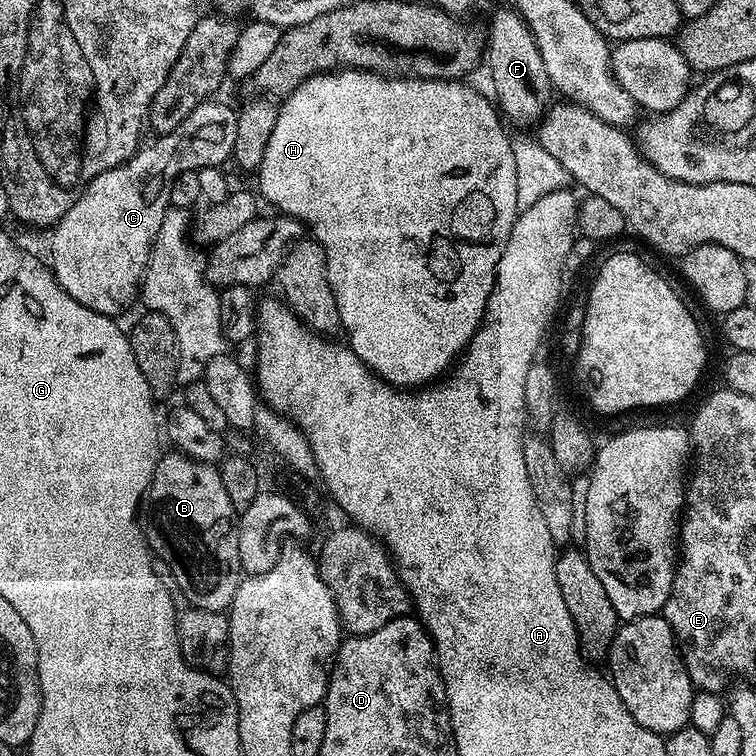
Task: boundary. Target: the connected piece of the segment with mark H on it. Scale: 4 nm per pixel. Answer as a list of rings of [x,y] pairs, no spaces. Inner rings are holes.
[[[341,68],[334,72],[322,72],[319,76],[311,76],[309,80],[303,80],[290,95],[283,97],[282,103],[279,105],[276,113],[274,128],[270,130],[270,140],[266,142],[266,152],[262,154],[262,162],[258,169],[261,192],[259,192],[259,195],[261,197],[264,195],[265,198],[276,207],[273,209],[275,209],[277,213],[285,216],[292,216],[294,219],[300,221],[301,225],[308,227],[309,224],[309,226],[312,227],[311,235],[322,246],[322,250],[326,254],[326,274],[328,275],[328,281],[332,287],[334,298],[338,302],[340,328],[342,332],[348,335],[348,337],[346,337],[348,347],[352,348],[354,354],[358,354],[360,361],[362,361],[371,372],[375,372],[384,383],[401,390],[415,390],[441,379],[441,377],[457,363],[458,357],[472,341],[474,334],[480,328],[483,321],[488,299],[494,290],[498,262],[502,258],[502,250],[506,250],[506,242],[510,238],[512,227],[518,215],[518,183],[515,173],[514,150],[512,149],[513,137],[503,132],[503,128],[506,128],[506,124],[502,119],[501,113],[498,111],[497,105],[493,103],[489,97],[488,101],[478,89],[471,88],[470,85],[464,83],[468,82],[465,82],[463,79],[421,80],[419,78],[393,78],[391,75],[381,74],[376,70],[365,70],[362,68]]]

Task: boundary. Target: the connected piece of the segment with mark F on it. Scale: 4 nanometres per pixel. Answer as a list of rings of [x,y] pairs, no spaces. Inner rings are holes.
[[[501,6],[493,10],[488,20],[486,64],[487,60],[488,68],[492,71],[492,88],[496,91],[494,100],[503,119],[509,125],[535,125],[543,117],[546,105],[553,99],[554,89],[548,80],[542,54],[538,54],[530,26],[526,26],[526,22],[513,8]]]

